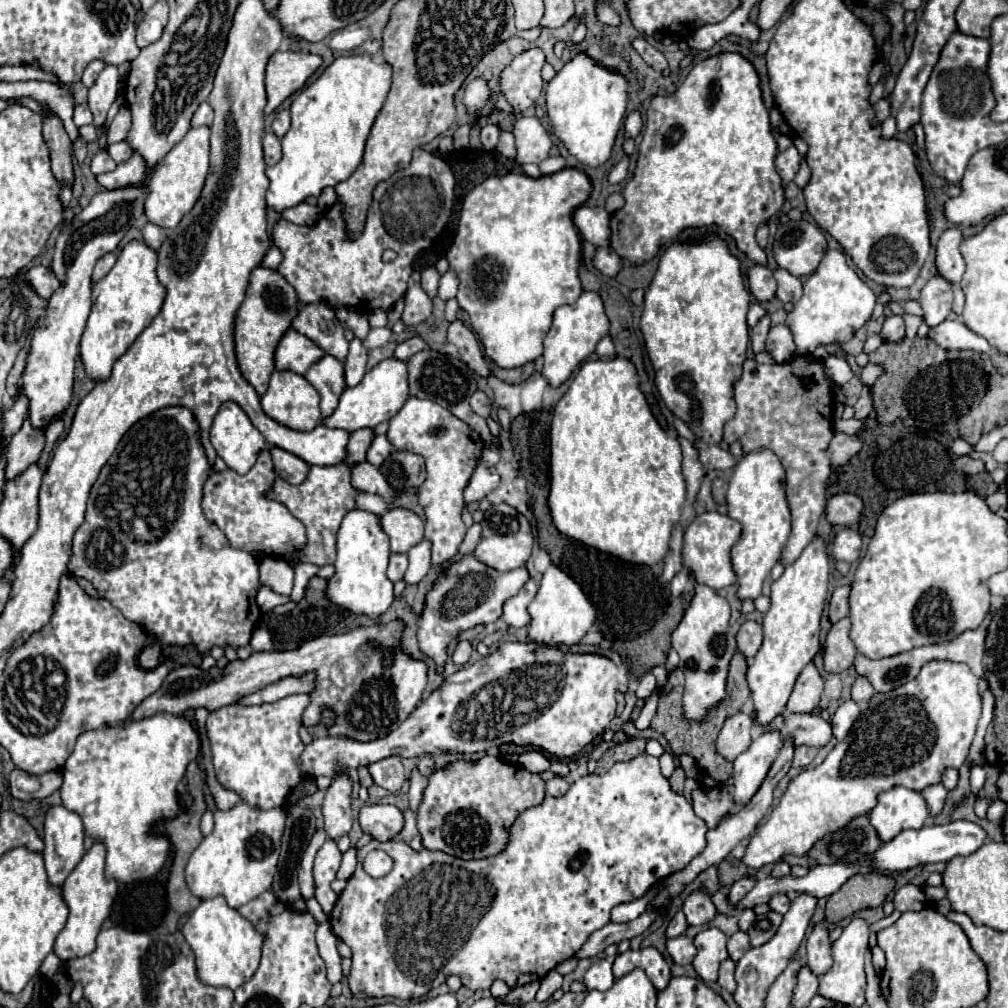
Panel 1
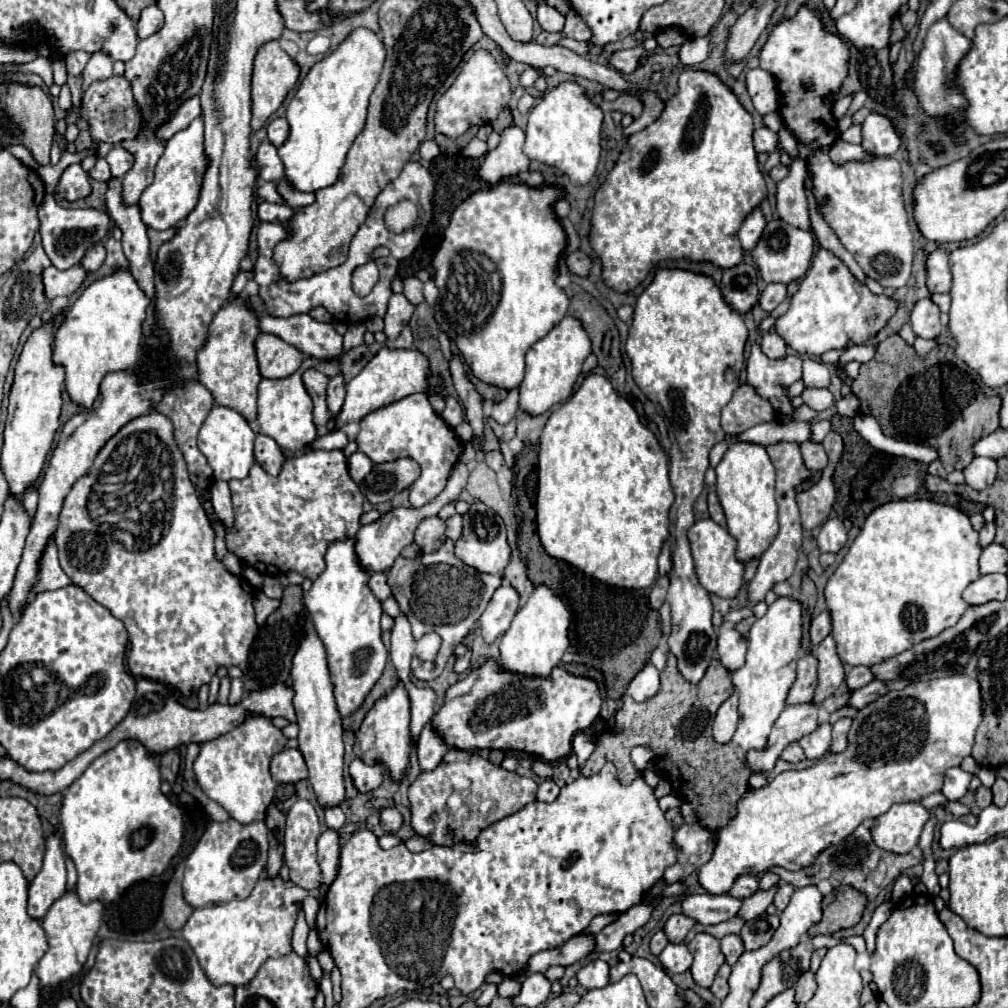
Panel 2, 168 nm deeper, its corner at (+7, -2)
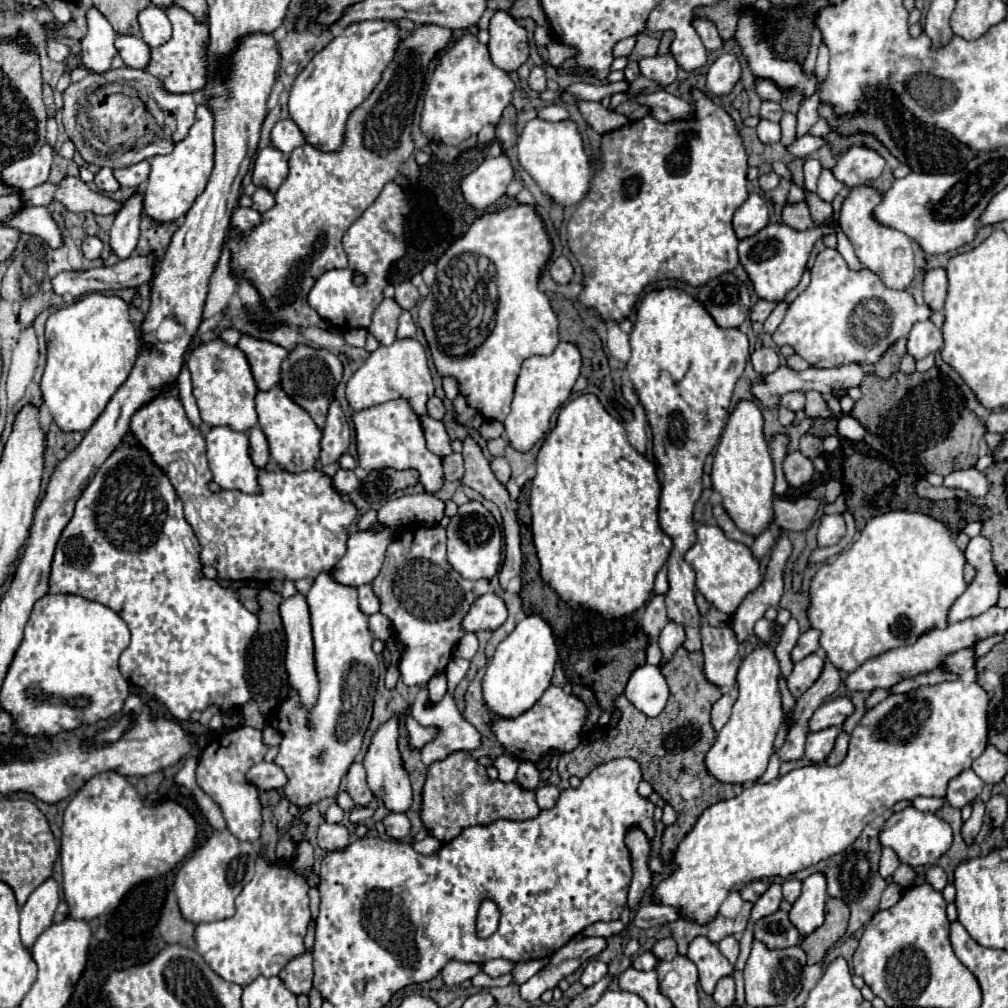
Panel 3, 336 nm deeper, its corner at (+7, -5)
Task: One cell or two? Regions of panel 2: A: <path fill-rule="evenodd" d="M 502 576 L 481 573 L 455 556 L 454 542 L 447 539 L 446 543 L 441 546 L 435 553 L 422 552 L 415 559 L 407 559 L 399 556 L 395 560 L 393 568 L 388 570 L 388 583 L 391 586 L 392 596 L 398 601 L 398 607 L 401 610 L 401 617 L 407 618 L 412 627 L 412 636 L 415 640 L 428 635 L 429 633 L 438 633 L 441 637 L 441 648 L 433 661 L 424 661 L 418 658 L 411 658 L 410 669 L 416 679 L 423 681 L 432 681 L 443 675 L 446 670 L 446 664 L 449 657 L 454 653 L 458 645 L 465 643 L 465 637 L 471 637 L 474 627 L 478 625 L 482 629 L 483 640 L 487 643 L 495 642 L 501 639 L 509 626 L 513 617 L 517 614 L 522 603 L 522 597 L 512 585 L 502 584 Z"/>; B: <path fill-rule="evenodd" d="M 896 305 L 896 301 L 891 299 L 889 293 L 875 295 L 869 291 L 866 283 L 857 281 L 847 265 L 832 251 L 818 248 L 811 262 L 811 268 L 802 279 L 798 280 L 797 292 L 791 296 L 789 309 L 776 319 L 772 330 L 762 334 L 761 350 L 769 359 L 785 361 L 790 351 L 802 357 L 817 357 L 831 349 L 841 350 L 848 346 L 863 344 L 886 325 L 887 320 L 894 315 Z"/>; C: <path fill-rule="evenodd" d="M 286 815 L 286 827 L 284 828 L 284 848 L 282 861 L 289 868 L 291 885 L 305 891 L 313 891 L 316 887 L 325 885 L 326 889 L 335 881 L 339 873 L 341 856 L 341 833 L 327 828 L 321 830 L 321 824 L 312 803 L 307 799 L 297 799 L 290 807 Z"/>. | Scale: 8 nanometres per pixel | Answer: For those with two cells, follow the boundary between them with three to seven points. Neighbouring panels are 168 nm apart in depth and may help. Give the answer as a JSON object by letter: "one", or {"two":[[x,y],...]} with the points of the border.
{"A":{"two":[[502,584],[490,596],[480,615],[479,624]]},"B":{"two":[[773,328],[784,341],[789,351]]},"C":{"two":[[321,831],[315,843],[315,857],[318,866],[318,879],[322,884]]}}

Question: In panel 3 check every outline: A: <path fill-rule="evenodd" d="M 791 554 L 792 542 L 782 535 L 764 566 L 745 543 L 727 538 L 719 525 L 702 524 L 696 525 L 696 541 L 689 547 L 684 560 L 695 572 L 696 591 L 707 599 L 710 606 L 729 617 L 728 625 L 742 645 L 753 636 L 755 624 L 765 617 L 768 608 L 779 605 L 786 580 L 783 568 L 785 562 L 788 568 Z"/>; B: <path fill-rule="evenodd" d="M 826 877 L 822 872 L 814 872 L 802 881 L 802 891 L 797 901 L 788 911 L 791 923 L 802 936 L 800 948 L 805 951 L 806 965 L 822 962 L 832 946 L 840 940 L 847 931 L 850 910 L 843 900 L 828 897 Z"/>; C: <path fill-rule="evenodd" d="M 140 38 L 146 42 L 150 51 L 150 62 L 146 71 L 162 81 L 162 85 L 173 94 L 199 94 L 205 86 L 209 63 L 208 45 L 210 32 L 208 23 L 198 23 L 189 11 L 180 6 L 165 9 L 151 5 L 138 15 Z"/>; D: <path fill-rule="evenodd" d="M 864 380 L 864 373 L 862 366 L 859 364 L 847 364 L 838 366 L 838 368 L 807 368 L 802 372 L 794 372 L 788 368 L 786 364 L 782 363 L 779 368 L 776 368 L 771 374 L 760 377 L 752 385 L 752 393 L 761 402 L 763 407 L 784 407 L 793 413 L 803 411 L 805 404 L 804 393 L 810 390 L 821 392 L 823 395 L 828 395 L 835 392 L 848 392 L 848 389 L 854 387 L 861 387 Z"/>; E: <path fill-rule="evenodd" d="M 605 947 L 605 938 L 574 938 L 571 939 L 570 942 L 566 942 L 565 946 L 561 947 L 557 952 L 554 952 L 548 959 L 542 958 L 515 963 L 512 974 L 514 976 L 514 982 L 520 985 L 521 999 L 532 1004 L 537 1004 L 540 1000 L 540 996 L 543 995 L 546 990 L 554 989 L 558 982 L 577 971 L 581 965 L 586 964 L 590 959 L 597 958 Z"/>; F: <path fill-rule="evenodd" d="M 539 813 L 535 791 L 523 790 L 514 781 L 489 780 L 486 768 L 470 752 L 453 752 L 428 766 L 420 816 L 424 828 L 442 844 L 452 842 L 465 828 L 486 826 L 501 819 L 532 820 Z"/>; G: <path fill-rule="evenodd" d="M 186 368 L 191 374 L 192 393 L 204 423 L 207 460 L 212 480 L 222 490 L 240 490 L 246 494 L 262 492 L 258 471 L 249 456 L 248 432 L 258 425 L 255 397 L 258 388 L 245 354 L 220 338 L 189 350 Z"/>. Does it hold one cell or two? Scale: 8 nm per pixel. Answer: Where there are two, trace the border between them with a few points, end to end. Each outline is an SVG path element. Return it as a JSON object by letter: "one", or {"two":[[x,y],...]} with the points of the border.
{"A":{"two":[[764,566],[759,585],[740,602],[729,617]]},"B":{"two":[[828,897],[823,908],[822,924],[802,938]]},"C":{"two":[[164,9],[171,25],[171,37],[152,49]]},"D":{"two":[[803,393],[800,390],[785,393],[779,399],[778,406]]},"E":{"two":[[548,959],[540,969],[526,981],[519,984]]},"F":"one","G":{"two":[[207,429],[216,425],[227,425],[232,429],[247,433]]}}

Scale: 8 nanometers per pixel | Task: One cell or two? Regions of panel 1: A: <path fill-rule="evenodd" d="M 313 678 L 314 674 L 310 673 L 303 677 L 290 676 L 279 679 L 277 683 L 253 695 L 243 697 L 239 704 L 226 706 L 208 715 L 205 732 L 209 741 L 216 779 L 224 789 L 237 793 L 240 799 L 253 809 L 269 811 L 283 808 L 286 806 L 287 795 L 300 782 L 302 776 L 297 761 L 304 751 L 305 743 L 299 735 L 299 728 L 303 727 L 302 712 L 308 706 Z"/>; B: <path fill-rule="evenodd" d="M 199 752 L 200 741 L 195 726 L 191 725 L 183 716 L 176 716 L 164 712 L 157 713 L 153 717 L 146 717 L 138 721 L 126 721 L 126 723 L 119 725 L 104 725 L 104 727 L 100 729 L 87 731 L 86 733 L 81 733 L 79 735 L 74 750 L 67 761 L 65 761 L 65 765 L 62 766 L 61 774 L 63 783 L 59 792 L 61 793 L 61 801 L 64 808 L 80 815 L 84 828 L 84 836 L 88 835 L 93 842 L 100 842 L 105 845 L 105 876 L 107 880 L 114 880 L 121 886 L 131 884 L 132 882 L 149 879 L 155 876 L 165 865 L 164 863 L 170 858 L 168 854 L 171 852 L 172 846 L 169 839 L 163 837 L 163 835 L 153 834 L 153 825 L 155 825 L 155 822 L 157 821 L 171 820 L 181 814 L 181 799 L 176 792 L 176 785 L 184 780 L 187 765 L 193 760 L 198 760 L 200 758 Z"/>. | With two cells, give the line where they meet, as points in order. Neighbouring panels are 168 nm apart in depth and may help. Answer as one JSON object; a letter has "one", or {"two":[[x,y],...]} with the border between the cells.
{"A":{"two":[[308,694],[288,694],[273,702],[263,702],[259,705],[238,704]]},"B":"one"}

